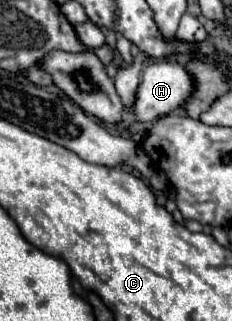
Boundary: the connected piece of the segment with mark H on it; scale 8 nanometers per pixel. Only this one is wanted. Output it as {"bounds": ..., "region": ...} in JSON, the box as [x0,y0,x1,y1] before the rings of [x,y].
{"bounds":[131,62,191,122],"region":[[[153,62],[143,70],[131,114],[139,122],[155,122],[181,108],[187,96],[191,96],[191,76],[183,72],[183,64]]]}

